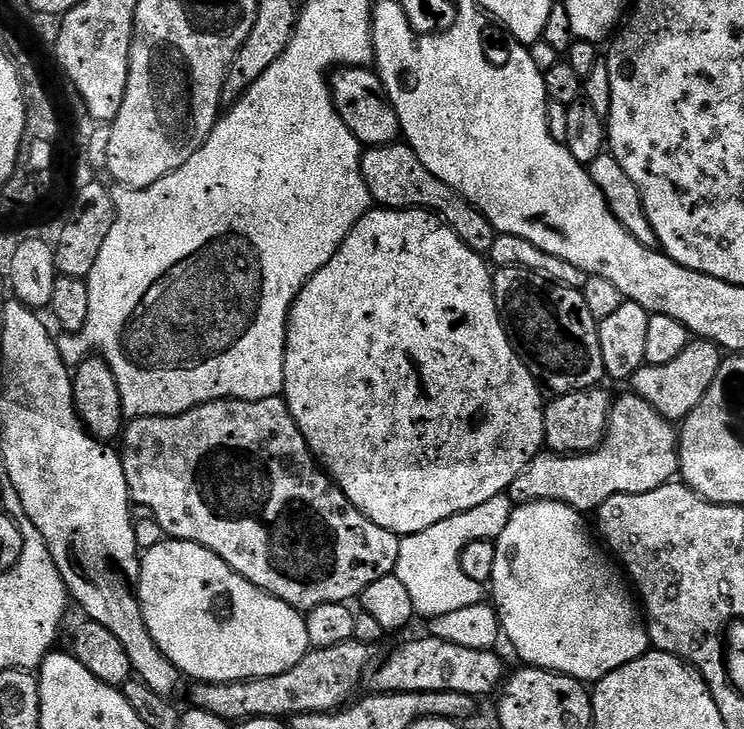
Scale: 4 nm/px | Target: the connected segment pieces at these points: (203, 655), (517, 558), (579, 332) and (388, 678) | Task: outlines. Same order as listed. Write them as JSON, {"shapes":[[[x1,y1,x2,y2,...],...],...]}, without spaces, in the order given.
{"shapes":[[[165,538,158,546,147,549,140,561,138,591,140,609,154,642,162,650,162,654,166,654,166,658,170,658,170,662,174,662,178,671,185,677,193,676,191,678,193,681,206,684,229,684,235,680,261,680,267,676,282,674,286,670,298,666,298,662,302,662,302,658,310,650,306,634,306,619,297,609,291,608,289,604,278,598,274,598,269,592,263,592,258,586,254,586,246,578,242,578,242,574,238,574,230,566,226,566,226,562,222,562,222,558,218,558,218,554,214,554,194,542]],[[535,500,529,504,513,507,510,514,510,522,506,522,506,530,502,530,502,534,497,536,494,541,496,553,494,554,494,574,490,581,490,600,495,607,497,616,500,617,503,635,506,637,506,640,512,643,513,650,524,659,521,661,525,665,534,668,545,668,547,672,562,672,566,676,580,678,584,678,584,675,588,672,589,681,595,682,601,680,606,674,610,674,614,670,618,670,622,666,642,658,650,651,650,641,648,639,646,621,641,609,638,607,637,601,634,599,633,593,630,591,629,585,626,583,625,577,622,575,621,569,613,563,609,553,599,543,596,545,592,541,592,536,588,533,584,520,585,517,577,512,576,509,553,500]],[[496,268,492,289,500,311,500,321,518,358,547,391,549,388,552,394,581,392,583,388,597,387,605,379,600,326,594,314,590,314,586,307,586,298,581,289,555,284,545,276,539,276,537,272,525,268]],[[428,634,421,640,408,640,396,648,375,669,379,691,382,692,461,692,483,698,503,685,506,679,499,651,491,648,472,650,461,644,440,640]]]}

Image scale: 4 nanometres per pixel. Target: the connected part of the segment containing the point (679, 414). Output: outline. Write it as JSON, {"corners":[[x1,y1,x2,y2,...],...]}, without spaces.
{"corners":[[696,338,688,343,682,354,678,354,678,358,674,358,674,362,645,363,632,375,631,391,650,402,650,406,654,406,654,410,658,410,658,414,667,420,682,422,692,413,694,406,702,402,702,394,710,390,710,382,714,382,721,363,721,349,710,340]]}

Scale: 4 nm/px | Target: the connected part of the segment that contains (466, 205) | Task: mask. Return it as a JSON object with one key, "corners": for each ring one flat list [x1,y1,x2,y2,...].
{"corners":[[407,142,384,144,381,148,368,148,361,155,360,169,362,178,370,190,373,201,381,208,421,208,424,212,435,212,444,223,449,224,478,255,487,257,494,250,494,242,498,235,496,228,472,203,460,196,453,188,446,186,442,178,434,178,426,166,422,166,422,158,414,154]]}

